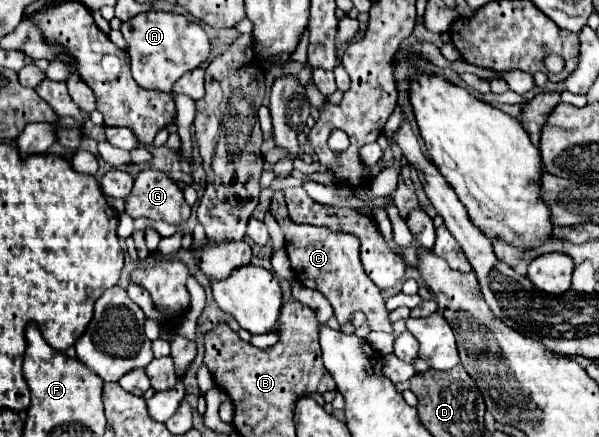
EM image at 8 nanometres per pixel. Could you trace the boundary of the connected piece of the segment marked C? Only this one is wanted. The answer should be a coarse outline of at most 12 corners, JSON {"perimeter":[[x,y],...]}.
{"perimeter":[[294,223],[286,235],[296,279],[330,301],[338,323],[366,315],[390,333],[378,287],[358,263],[358,237]]}

